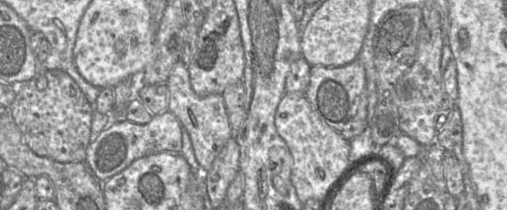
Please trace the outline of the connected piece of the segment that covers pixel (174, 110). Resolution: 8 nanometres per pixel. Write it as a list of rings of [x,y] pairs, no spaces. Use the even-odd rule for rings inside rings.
[[[180,60],[174,65],[166,86],[169,91],[168,111],[175,115],[188,132],[196,160],[202,171],[207,173],[218,153],[233,137],[223,96],[221,94],[198,96],[192,89],[188,68]]]

